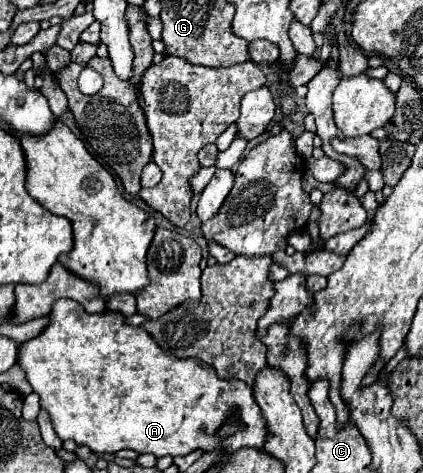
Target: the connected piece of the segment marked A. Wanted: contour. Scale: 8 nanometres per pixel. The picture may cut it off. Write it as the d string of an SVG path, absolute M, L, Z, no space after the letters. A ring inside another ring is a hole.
M59 299L53 303L53 309L49 313L49 325L33 339L25 341L19 345L19 355L17 355L17 365L25 371L25 379L29 381L29 385L33 387L33 391L41 397L41 407L49 413L49 419L53 421L53 429L55 433L59 435L59 439L67 441L67 439L73 439L77 445L87 445L91 451L95 453L117 453L121 449L133 449L137 453L153 453L155 457L163 457L163 455L171 455L171 457L177 457L177 455L185 455L193 449L203 449L203 451L213 451L213 449L229 449L229 451L235 451L235 449L241 449L241 447L263 447L265 443L265 437L267 437L267 429L265 429L265 421L261 417L261 411L259 411L259 405L255 403L253 399L253 389L243 383L243 381L237 381L237 379L219 379L215 369L205 365L205 363L199 363L197 359L179 359L167 351L163 351L155 341L153 337L149 337L149 333L143 329L143 327L131 327L127 325L125 321L125 315L119 313L119 311L111 311L111 309L105 309L103 313L95 313L95 315L89 315L77 301L73 299ZM241 409L241 421L245 425L245 429L237 431L233 437L227 437L227 439L221 439L217 437L217 429L219 425L233 413Z

